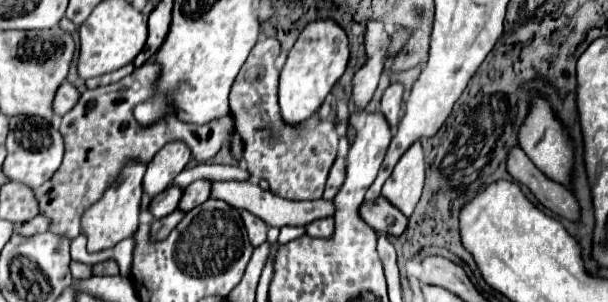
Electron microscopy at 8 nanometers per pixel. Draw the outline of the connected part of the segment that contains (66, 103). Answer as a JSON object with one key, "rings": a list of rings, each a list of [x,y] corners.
{"rings":[[[63,83],[63,87],[59,87],[59,91],[57,91],[53,101],[54,117],[51,122],[55,129],[59,129],[63,113],[71,111],[71,107],[79,101],[79,97],[81,97],[81,93],[75,89],[75,85]]]}

